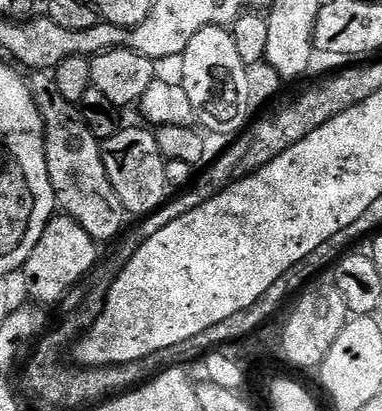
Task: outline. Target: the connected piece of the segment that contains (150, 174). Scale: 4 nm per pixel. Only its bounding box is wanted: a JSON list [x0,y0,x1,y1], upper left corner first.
[102,128,169,215]

